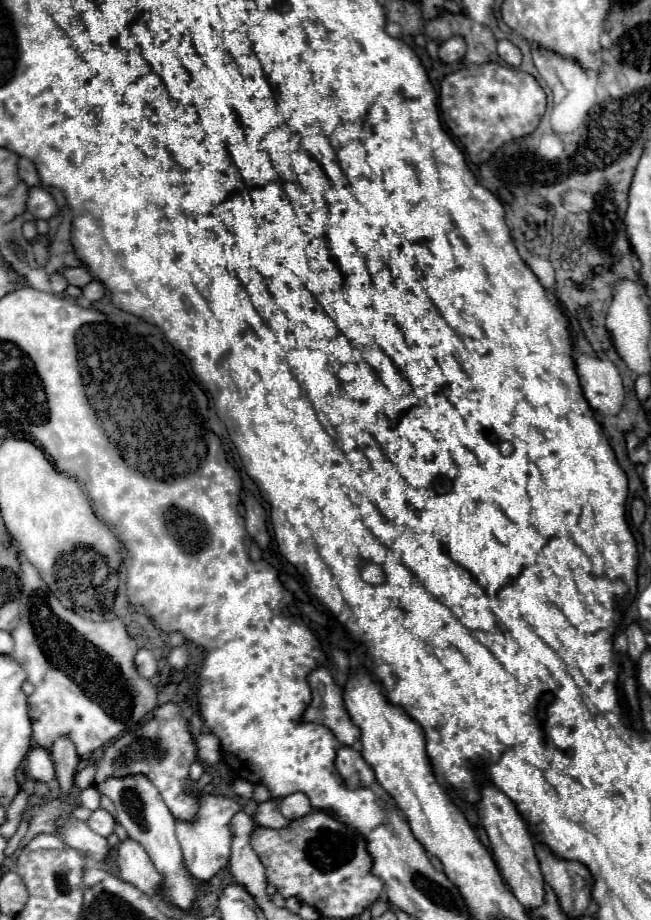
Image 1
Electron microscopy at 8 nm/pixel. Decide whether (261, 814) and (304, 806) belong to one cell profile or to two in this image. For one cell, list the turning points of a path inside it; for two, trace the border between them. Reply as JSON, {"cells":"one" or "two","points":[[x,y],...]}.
{"cells":"two","points":[[277,800],[278,807],[280,808],[282,815],[284,815],[284,817],[286,817],[286,819],[289,819],[291,822]]}

